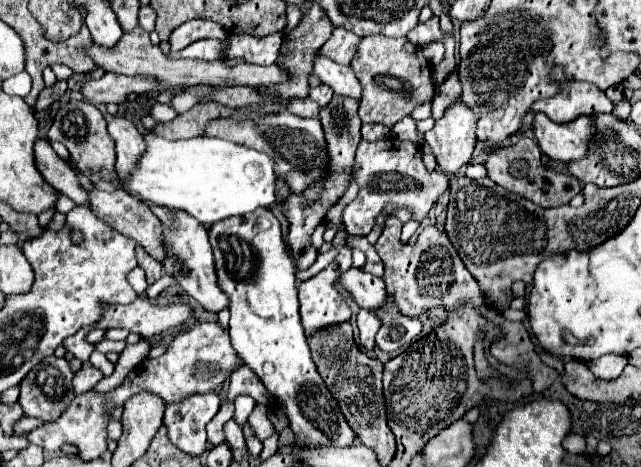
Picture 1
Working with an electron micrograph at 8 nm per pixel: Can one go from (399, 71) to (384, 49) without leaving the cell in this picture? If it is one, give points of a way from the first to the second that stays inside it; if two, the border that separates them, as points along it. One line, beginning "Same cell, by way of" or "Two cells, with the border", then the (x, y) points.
Same cell, by way of (399, 56)

